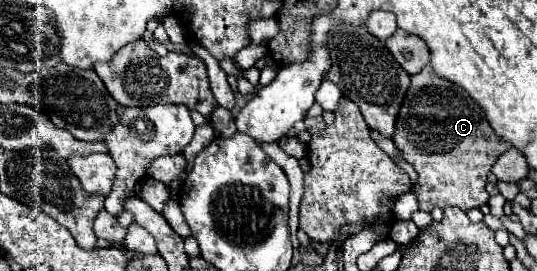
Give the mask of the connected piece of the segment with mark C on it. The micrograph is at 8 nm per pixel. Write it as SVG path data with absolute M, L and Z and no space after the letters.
M431 65L411 75L411 85L405 93L403 107L399 109L393 143L401 157L417 171L417 181L411 193L419 201L419 209L431 211L433 207L459 207L463 211L487 203L485 191L487 175L497 157L511 149L511 143L495 135L485 119L483 109L469 97L469 93L439 77Z

